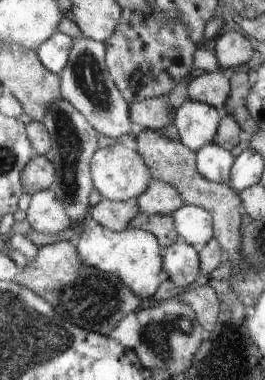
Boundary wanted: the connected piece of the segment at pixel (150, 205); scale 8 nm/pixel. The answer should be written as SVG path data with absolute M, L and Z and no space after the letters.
M152 180L152 186L137 199L141 213L148 215L170 215L184 205L179 192L171 184Z

